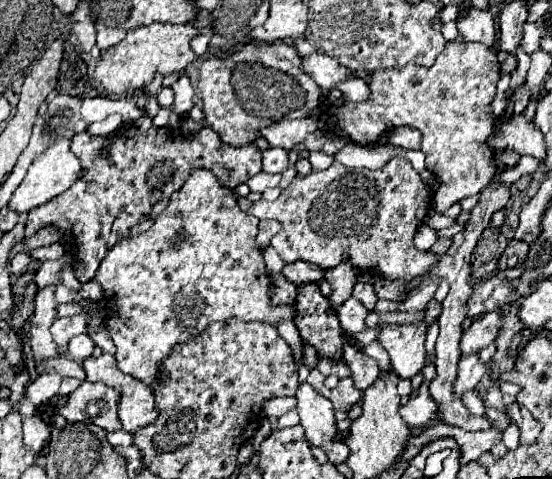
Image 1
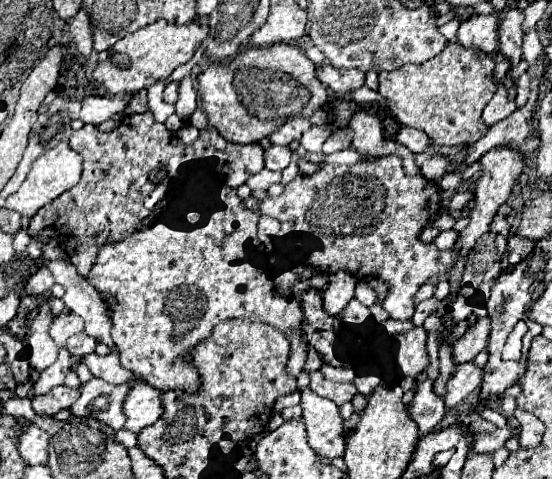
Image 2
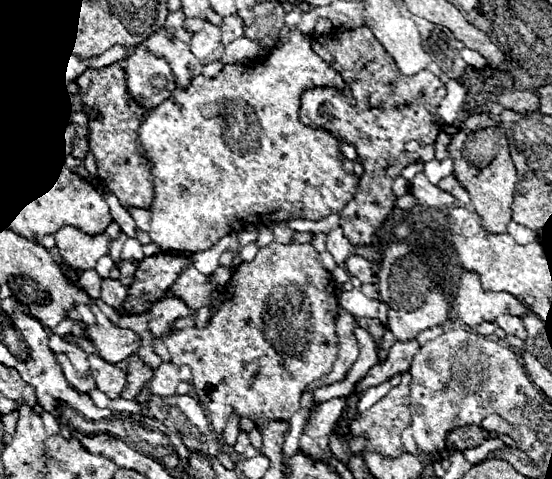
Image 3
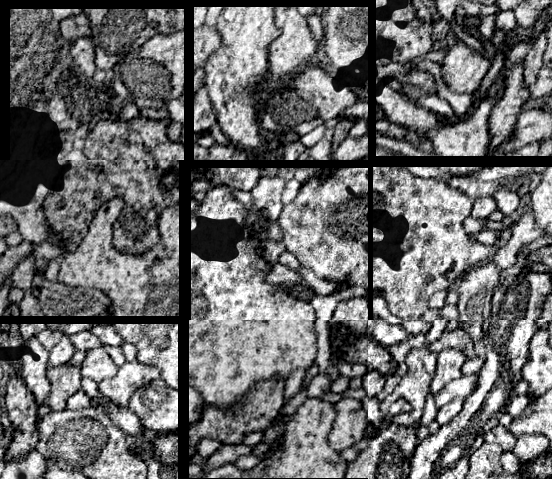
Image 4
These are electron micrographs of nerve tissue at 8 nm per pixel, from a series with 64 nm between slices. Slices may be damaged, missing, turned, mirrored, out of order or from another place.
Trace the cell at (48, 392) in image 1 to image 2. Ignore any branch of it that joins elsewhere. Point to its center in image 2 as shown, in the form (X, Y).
(55, 376)

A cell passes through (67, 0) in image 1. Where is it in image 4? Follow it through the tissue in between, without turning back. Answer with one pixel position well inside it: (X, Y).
(79, 27)

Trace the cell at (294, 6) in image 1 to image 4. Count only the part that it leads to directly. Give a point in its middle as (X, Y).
(289, 54)

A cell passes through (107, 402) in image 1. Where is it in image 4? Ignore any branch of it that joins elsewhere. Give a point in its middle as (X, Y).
(132, 375)

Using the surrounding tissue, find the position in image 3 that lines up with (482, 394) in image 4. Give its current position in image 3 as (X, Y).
(71, 397)

